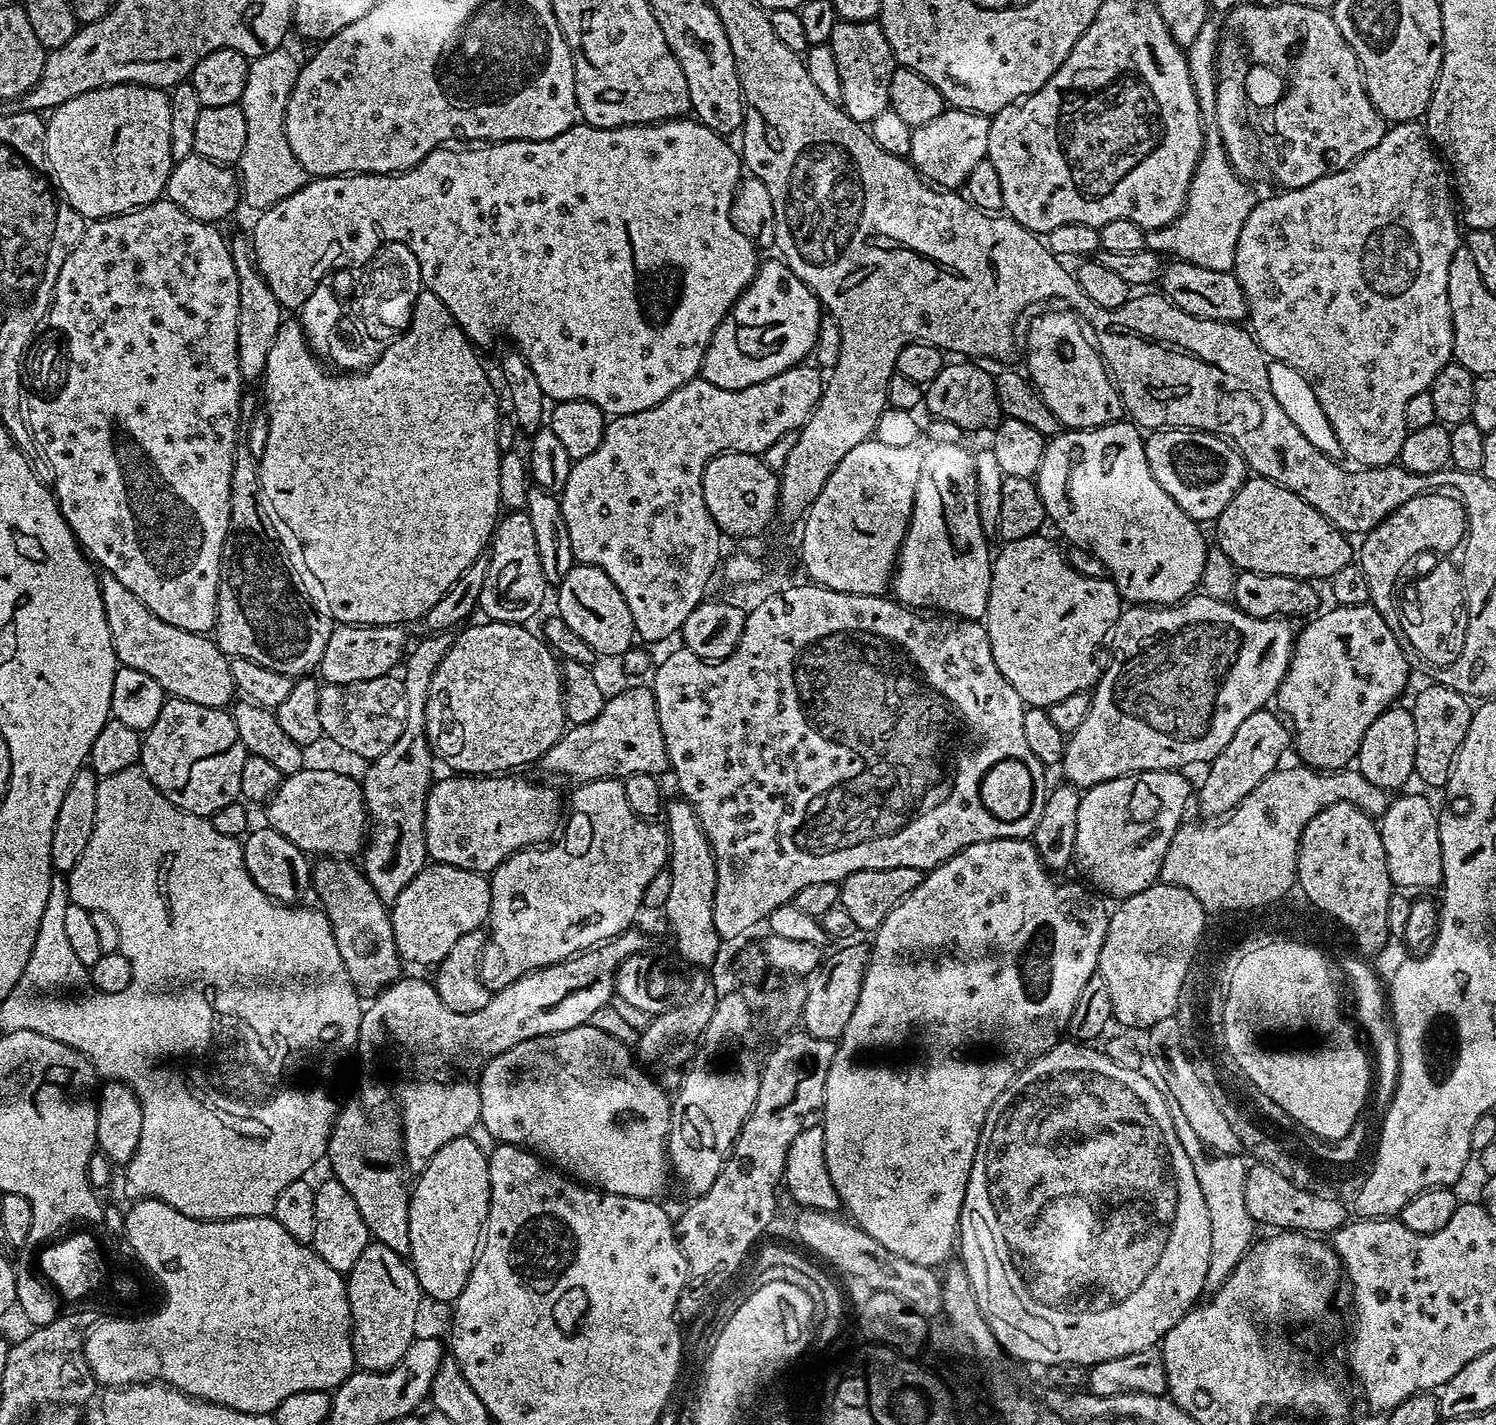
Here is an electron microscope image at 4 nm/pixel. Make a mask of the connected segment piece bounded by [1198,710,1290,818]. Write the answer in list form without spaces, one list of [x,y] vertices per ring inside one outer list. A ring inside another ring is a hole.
[[[1261,710],[1247,716],[1242,722],[1242,726],[1238,726],[1238,730],[1234,730],[1234,738],[1230,738],[1230,742],[1226,742],[1224,749],[1210,761],[1210,767],[1207,769],[1207,771],[1209,770],[1208,777],[1205,778],[1204,785],[1198,788],[1202,815],[1212,816],[1208,818],[1223,817],[1231,812],[1237,804],[1241,804],[1250,792],[1258,786],[1258,782],[1262,782],[1271,772],[1281,767],[1283,760],[1280,759],[1283,758],[1284,751],[1290,748],[1290,728],[1275,711],[1273,711],[1274,713],[1268,711]]]

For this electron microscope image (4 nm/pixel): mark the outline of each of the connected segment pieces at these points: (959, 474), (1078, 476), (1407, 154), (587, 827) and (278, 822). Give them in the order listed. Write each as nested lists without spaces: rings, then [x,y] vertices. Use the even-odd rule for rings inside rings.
[[[963,443],[959,444],[934,444],[929,447],[922,455],[922,470],[918,470],[918,490],[914,490],[914,506],[912,507],[912,517],[908,523],[908,533],[904,536],[904,545],[900,548],[900,554],[896,561],[894,575],[890,585],[895,599],[899,603],[913,610],[932,610],[937,608],[937,613],[947,614],[952,618],[962,620],[983,621],[988,615],[988,595],[990,594],[990,582],[992,581],[992,562],[993,557],[988,556],[988,546],[984,542],[986,533],[980,526],[978,518],[978,502],[976,501],[976,460],[973,453],[964,449]]]
[[[1117,422],[1087,430],[1061,431],[1047,441],[1042,466],[1034,477],[1034,483],[1038,491],[1040,491],[1040,497],[1044,503],[1045,517],[1051,523],[1052,520],[1056,523],[1057,530],[1069,540],[1067,542],[1069,545],[1086,548],[1097,556],[1102,562],[1105,573],[1110,577],[1112,583],[1116,585],[1116,591],[1120,593],[1127,603],[1129,600],[1132,604],[1173,604],[1173,606],[1176,606],[1187,601],[1188,597],[1201,587],[1203,567],[1206,566],[1210,544],[1209,541],[1204,541],[1204,536],[1200,533],[1201,525],[1189,518],[1182,510],[1182,506],[1178,506],[1178,502],[1174,502],[1174,498],[1170,498],[1170,494],[1166,494],[1166,490],[1162,490],[1162,486],[1158,486],[1158,482],[1152,476],[1150,466],[1146,462],[1144,441],[1145,437],[1142,435],[1141,429],[1132,422]]]
[[[1423,123],[1392,124],[1385,131],[1382,142],[1378,142],[1374,150],[1366,150],[1366,154],[1359,156],[1352,164],[1326,173],[1318,178],[1318,182],[1310,182],[1310,186],[1289,188],[1277,193],[1277,196],[1272,196],[1269,200],[1261,199],[1252,207],[1250,218],[1246,218],[1242,226],[1242,234],[1238,234],[1234,273],[1248,304],[1247,315],[1252,320],[1250,331],[1260,343],[1265,357],[1296,367],[1309,380],[1349,461],[1357,460],[1355,463],[1365,468],[1382,468],[1386,464],[1396,464],[1400,458],[1402,442],[1409,434],[1406,426],[1406,402],[1414,398],[1414,394],[1429,391],[1438,370],[1442,370],[1442,366],[1453,359],[1448,283],[1450,258],[1461,247],[1462,232],[1460,236],[1461,225],[1458,223],[1458,208],[1454,203],[1454,188],[1450,183],[1449,169],[1438,155]]]
[[[619,779],[590,780],[573,788],[576,789],[572,792],[572,821],[564,844],[523,848],[491,873],[490,944],[496,947],[504,964],[488,959],[481,963],[480,978],[490,990],[505,988],[540,968],[569,960],[605,940],[615,940],[629,927],[628,916],[637,919],[643,892],[654,876],[666,868],[667,831],[635,812],[626,802],[626,790]]]
[[[305,766],[300,771],[281,779],[278,790],[266,801],[268,818],[266,824],[284,835],[305,854],[320,851],[329,857],[355,857],[364,847],[366,839],[366,813],[364,810],[364,789],[344,772],[332,768],[311,768]]]

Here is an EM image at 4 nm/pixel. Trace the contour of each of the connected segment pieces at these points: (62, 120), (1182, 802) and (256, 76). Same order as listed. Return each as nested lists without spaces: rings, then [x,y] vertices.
[[[112,84],[109,88],[90,90],[78,98],[70,98],[47,117],[42,147],[52,167],[50,176],[59,195],[78,215],[89,221],[120,216],[145,204],[153,204],[165,195],[174,163],[170,154],[171,105],[169,93],[163,88]]]
[[[1180,770],[1134,772],[1131,776],[1102,782],[1081,795],[1074,860],[1077,865],[1080,863],[1081,870],[1092,879],[1093,889],[1101,888],[1106,895],[1116,896],[1115,898],[1127,898],[1146,890],[1160,880],[1160,867],[1164,855],[1185,819],[1184,807],[1188,804],[1188,795],[1191,792],[1193,795],[1194,792],[1194,788],[1188,785],[1184,775],[1185,773]]]
[[[285,50],[267,52],[255,57],[248,65],[246,74],[246,86],[242,90],[242,98],[239,105],[242,114],[246,114],[246,150],[242,150],[242,158],[238,165],[238,179],[243,203],[249,204],[255,210],[263,210],[274,206],[282,198],[294,194],[306,183],[304,168],[297,163],[289,143],[286,142],[284,123],[286,122],[286,106],[290,94],[294,90],[294,82],[300,73],[301,61],[295,60]]]

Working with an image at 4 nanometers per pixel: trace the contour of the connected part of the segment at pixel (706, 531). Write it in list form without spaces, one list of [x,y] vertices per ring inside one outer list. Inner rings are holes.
[[[797,366],[770,378],[761,384],[746,386],[742,390],[726,390],[714,386],[710,381],[697,378],[687,380],[674,394],[670,394],[658,406],[650,410],[642,410],[638,414],[626,414],[609,419],[604,425],[602,440],[598,442],[598,448],[592,454],[586,454],[586,458],[575,461],[570,470],[570,478],[566,478],[566,486],[558,494],[560,501],[560,513],[566,524],[566,534],[570,536],[570,546],[572,547],[573,557],[579,563],[589,564],[606,574],[614,586],[626,598],[626,606],[630,606],[630,614],[634,618],[636,635],[644,640],[664,640],[667,636],[675,637],[680,631],[680,627],[690,618],[690,610],[694,610],[700,605],[701,600],[705,599],[708,583],[712,580],[712,575],[716,572],[716,563],[720,560],[720,540],[722,533],[717,528],[714,518],[704,501],[704,468],[716,456],[724,452],[751,452],[762,454],[778,438],[782,438],[791,432],[799,433],[804,427],[812,411],[816,409],[816,404],[820,401],[822,391],[822,376],[815,367]]]

